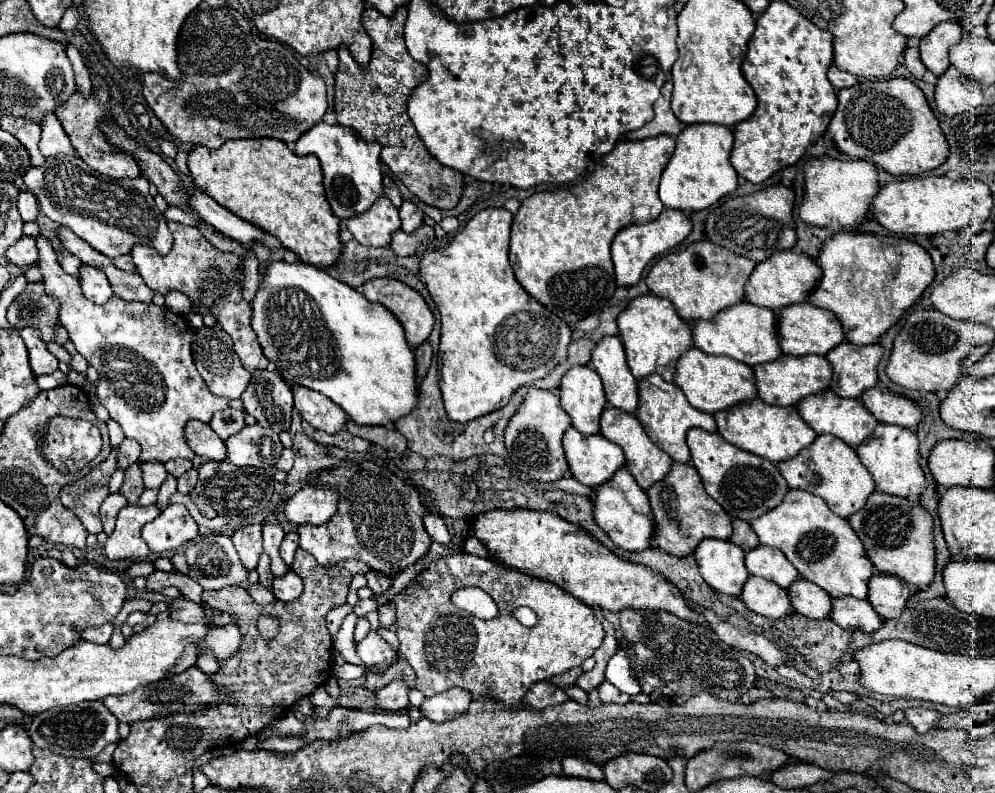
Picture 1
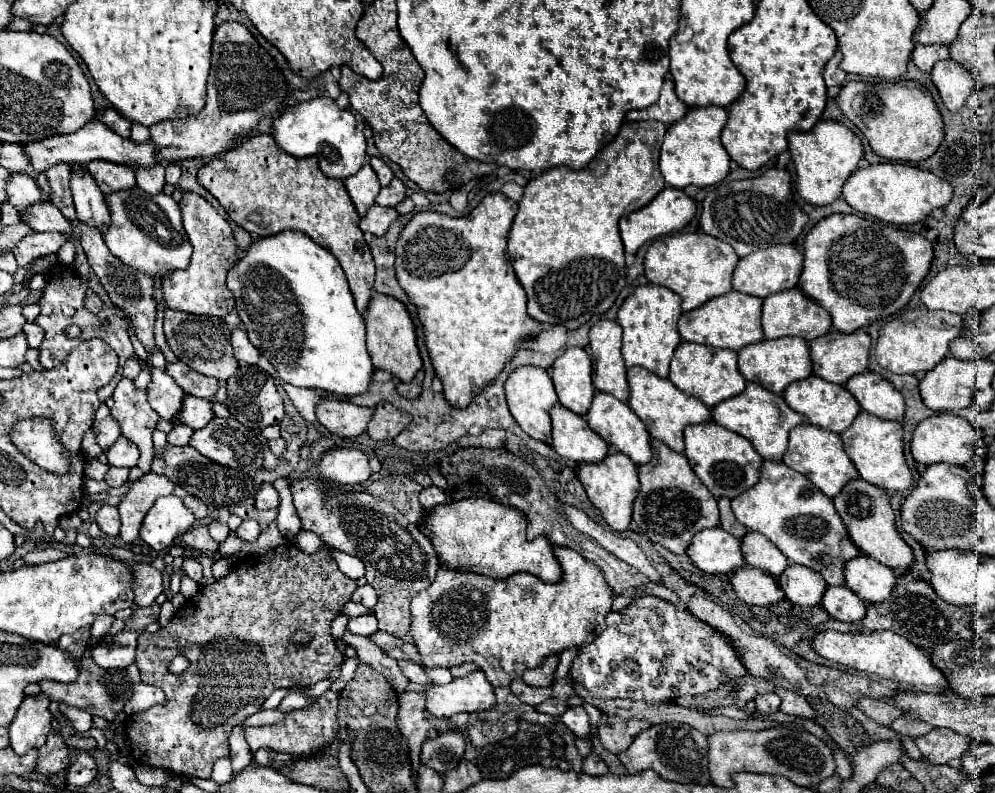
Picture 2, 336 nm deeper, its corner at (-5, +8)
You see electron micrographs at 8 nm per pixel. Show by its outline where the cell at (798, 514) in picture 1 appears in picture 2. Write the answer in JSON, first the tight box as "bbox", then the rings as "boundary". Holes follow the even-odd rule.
{"bbox":[732,460,860,586],"boundary":[[[764,460],[756,486],[732,500],[732,512],[748,530],[768,536],[788,560],[820,572],[832,586],[844,584],[844,564],[860,554],[850,542],[832,500],[784,462]]]}

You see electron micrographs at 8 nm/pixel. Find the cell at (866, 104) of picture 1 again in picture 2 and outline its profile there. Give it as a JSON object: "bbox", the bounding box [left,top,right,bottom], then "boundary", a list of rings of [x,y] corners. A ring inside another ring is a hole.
{"bbox":[836,82,944,162],"boundary":[[[848,82],[836,102],[844,116],[864,132],[872,150],[882,158],[920,162],[930,158],[944,140],[944,124],[936,102],[918,82]]]}

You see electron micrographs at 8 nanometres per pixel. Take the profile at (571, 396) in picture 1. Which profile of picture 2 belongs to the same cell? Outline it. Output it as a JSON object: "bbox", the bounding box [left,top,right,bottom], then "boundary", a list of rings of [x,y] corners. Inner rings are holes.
{"bbox":[550,348,594,416],"boundary":[[[566,348],[550,368],[558,400],[564,408],[584,416],[594,398],[592,360],[582,348]]]}

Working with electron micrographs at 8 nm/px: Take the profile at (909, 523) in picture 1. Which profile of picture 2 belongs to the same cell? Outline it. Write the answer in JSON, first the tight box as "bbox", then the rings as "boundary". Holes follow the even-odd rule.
{"bbox":[834,478,914,568],"boundary":[[[856,478],[856,480],[848,482],[844,486],[844,490],[834,498],[834,506],[836,506],[836,512],[840,514],[842,522],[846,524],[846,530],[848,530],[852,542],[866,556],[872,556],[890,568],[910,568],[910,564],[914,560],[912,548],[896,532],[894,512],[892,512],[892,506],[890,506],[884,490]]]}

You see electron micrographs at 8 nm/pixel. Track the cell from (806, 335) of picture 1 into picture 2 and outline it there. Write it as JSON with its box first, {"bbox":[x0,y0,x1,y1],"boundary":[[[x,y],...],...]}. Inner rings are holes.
{"bbox":[762,288,832,342],"boundary":[[[800,288],[784,290],[780,294],[770,294],[762,302],[762,330],[764,338],[782,338],[782,336],[800,336],[806,342],[828,334],[832,328],[832,318],[822,306],[816,306]]]}

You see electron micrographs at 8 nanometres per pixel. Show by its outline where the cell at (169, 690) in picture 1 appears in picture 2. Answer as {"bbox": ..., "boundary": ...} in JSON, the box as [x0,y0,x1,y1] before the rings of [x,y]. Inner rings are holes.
{"bbox":[38,652,132,722],"boundary":[[[84,652],[84,656],[80,658],[80,674],[76,678],[76,682],[70,682],[68,686],[64,686],[62,682],[38,682],[40,690],[54,702],[64,702],[68,706],[76,706],[80,710],[86,710],[92,716],[100,716],[108,722],[114,722],[114,716],[124,708],[124,704],[130,700],[132,696],[132,684],[130,678],[126,676],[124,670],[104,670],[100,666],[96,666],[96,662],[92,662],[92,658],[88,658],[88,652]]]}

